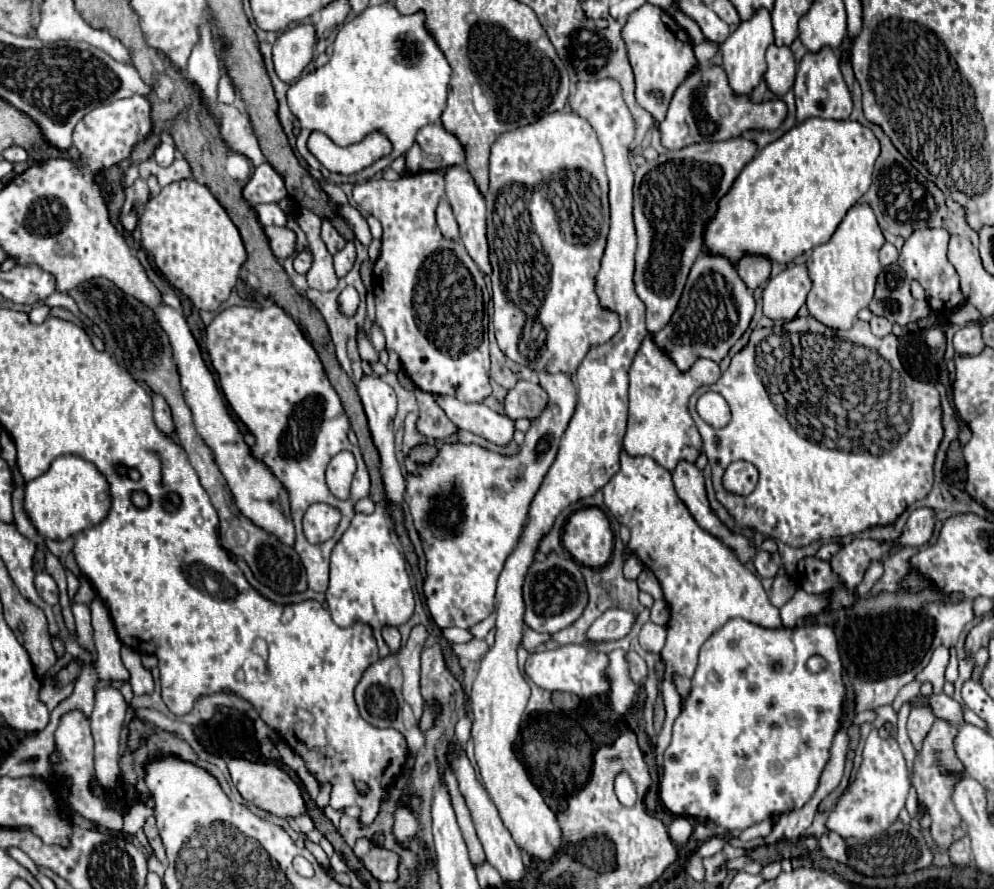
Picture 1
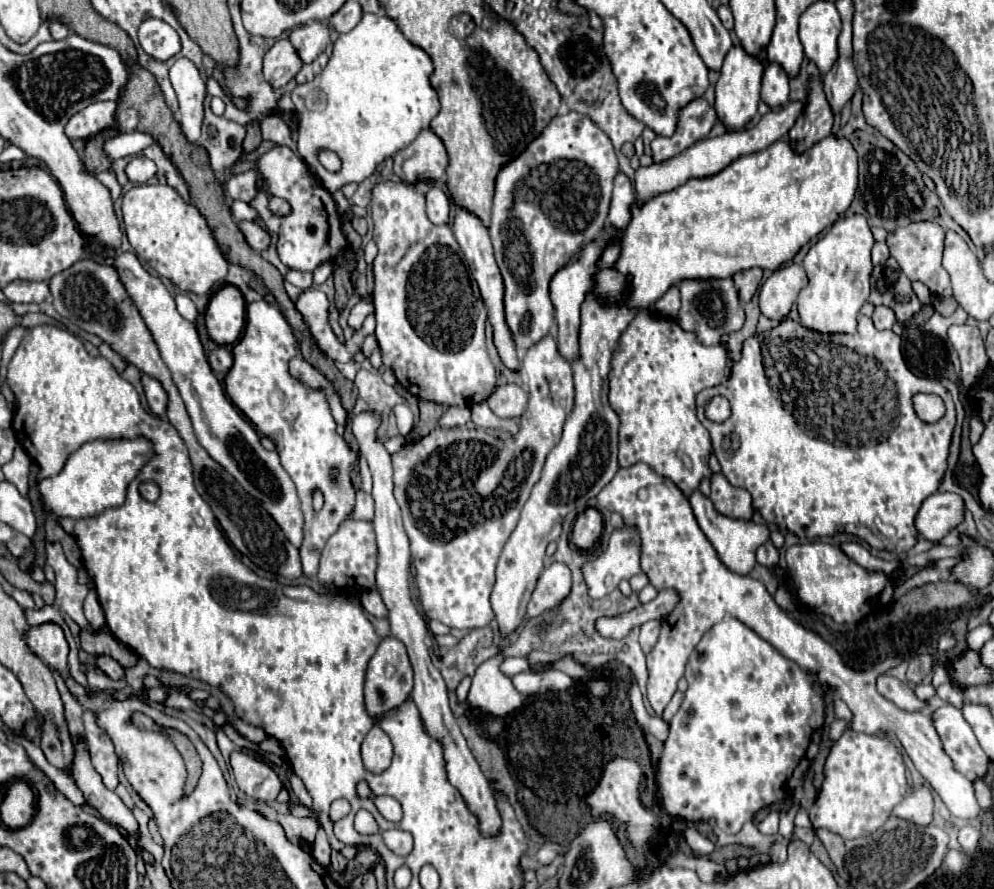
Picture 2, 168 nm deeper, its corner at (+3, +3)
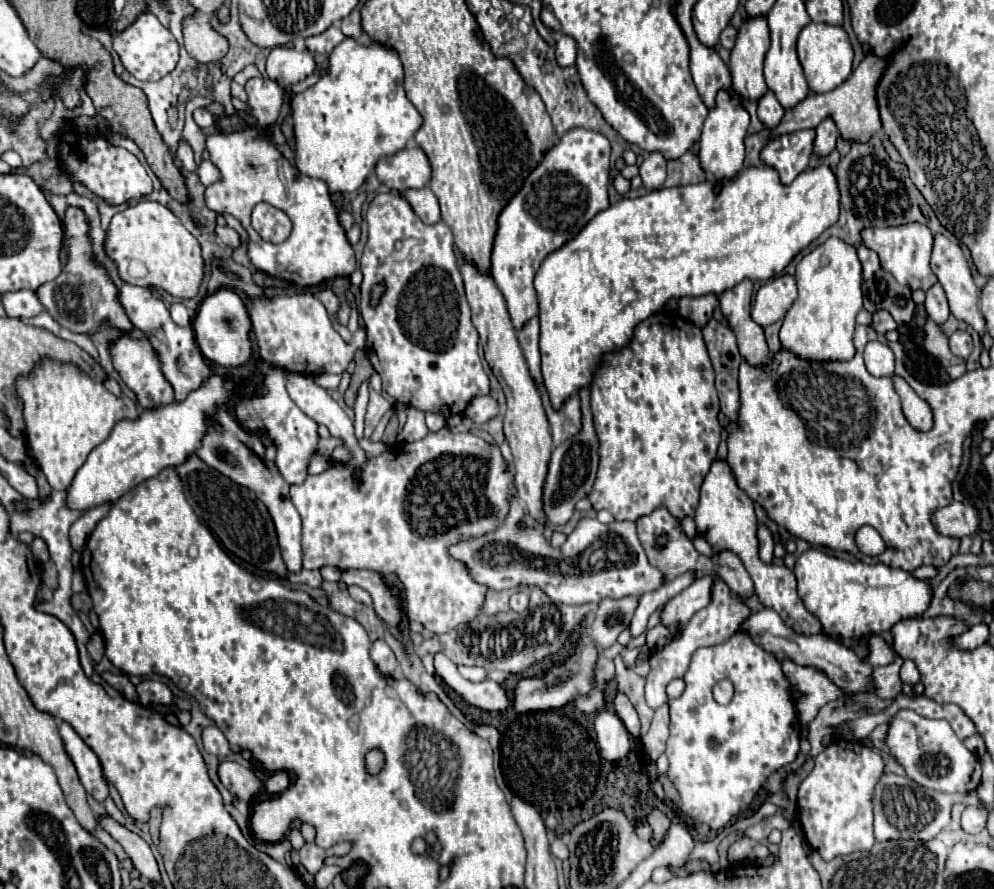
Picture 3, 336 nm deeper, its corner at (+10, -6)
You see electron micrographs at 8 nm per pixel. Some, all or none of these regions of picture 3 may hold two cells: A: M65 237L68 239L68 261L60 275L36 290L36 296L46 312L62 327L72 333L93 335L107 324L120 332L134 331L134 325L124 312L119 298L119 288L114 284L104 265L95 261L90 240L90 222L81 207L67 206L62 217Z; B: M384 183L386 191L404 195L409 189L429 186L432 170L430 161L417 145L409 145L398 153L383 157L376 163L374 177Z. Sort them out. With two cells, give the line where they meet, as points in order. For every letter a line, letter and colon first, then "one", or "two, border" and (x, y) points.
A: one
B: one

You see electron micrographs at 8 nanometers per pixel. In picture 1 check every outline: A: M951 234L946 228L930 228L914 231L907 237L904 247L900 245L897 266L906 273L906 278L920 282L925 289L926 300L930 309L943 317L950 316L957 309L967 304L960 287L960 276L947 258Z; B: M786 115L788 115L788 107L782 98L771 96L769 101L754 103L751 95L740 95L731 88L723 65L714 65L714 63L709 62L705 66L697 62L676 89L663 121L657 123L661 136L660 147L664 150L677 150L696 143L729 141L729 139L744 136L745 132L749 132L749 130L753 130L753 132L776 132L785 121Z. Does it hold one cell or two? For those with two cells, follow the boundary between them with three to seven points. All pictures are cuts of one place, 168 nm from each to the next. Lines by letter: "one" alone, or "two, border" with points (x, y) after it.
A: one
B: one

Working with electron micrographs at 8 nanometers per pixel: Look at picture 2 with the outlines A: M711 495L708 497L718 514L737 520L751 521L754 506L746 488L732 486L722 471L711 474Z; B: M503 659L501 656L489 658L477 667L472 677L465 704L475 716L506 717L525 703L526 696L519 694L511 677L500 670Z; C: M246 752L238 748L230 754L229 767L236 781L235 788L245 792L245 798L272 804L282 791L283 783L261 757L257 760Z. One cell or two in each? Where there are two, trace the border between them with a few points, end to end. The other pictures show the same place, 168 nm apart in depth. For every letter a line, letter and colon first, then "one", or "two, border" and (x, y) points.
A: one
B: one
C: one

